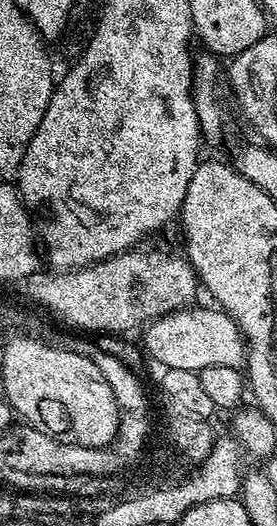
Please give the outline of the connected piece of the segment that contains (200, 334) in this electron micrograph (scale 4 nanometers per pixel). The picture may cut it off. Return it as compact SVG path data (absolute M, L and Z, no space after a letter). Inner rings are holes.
M188 306L186 308L181 308L177 312L171 312L167 316L161 317L160 320L154 321L146 329L147 332L147 348L146 351L149 353L151 351L151 356L155 360L160 360L161 363L164 364L165 367L167 368L176 368L177 371L179 372L192 372L192 374L198 374L200 372L204 372L206 368L212 368L213 366L217 366L220 364L221 366L229 366L230 368L238 368L242 369L245 364L245 341L243 339L243 334L242 332L239 331L239 326L238 324L235 323L234 320L231 319L230 316L227 315L226 312L220 310L218 307L215 306L210 306L211 308L199 308L200 306Z

